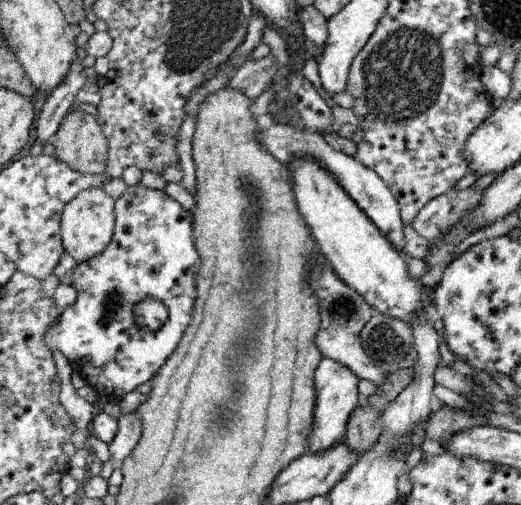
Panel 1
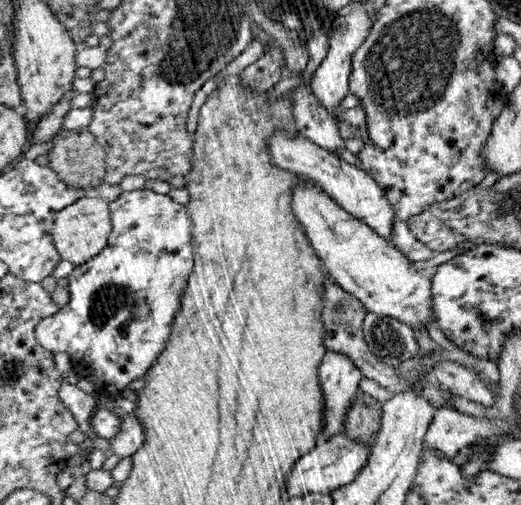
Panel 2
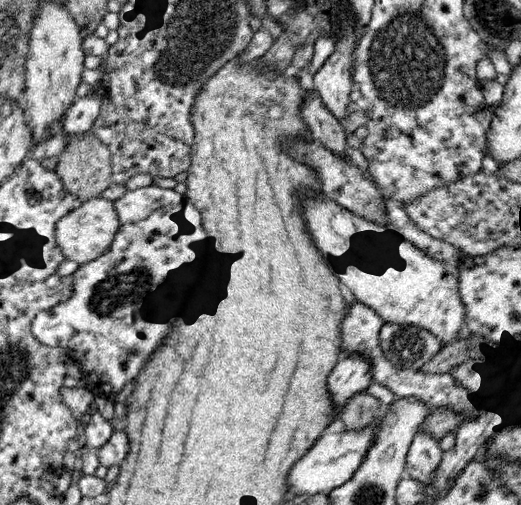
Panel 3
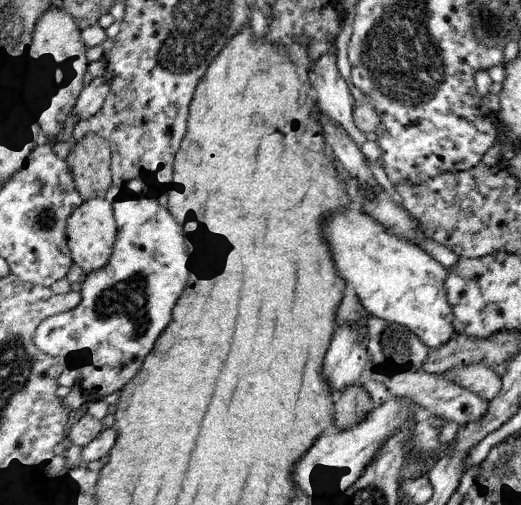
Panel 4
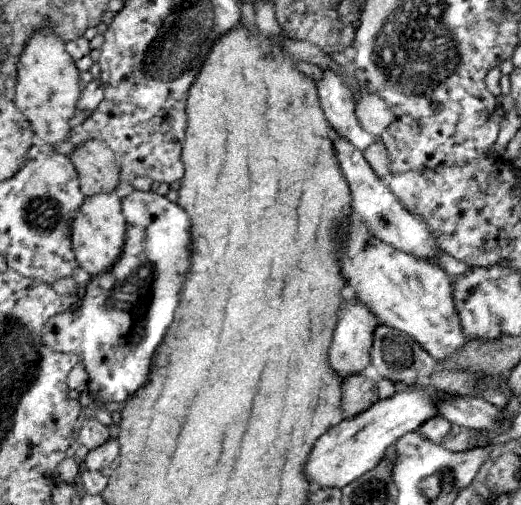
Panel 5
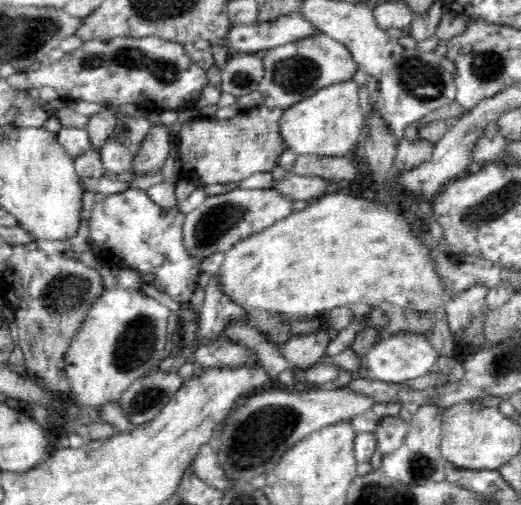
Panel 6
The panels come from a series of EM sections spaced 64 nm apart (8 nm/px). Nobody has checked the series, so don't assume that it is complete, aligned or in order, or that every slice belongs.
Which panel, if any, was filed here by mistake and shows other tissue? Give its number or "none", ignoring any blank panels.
6

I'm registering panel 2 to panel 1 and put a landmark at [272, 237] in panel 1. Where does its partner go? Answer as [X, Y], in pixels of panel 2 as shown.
[267, 239]

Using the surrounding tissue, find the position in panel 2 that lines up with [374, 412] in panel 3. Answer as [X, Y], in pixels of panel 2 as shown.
[373, 411]

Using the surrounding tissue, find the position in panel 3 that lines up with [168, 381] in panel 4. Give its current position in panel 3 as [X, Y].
[172, 388]

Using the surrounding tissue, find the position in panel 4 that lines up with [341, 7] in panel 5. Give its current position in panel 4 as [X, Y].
[336, 0]

